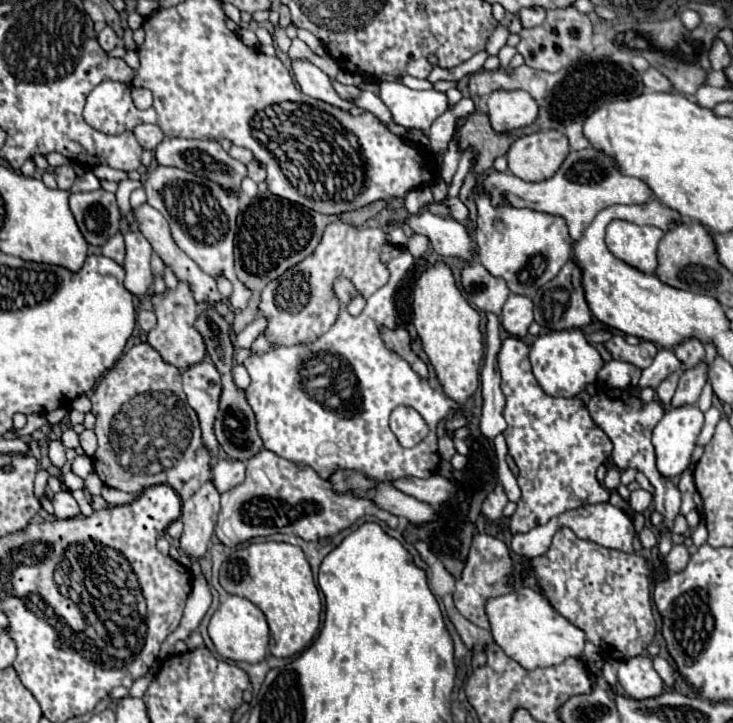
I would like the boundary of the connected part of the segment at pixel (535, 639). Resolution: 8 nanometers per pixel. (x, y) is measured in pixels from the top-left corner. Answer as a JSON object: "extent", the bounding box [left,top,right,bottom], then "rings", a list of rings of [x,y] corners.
{"extent":[486,587,586,669],"rings":[[[518,587],[518,591],[490,599],[486,603],[486,613],[494,641],[524,669],[552,667],[568,657],[580,657],[584,649],[586,641],[582,629],[570,625],[570,621],[566,621],[566,617],[562,617],[540,591],[530,587]]]}

